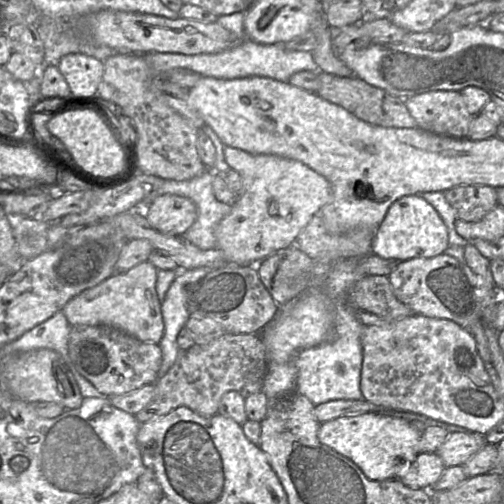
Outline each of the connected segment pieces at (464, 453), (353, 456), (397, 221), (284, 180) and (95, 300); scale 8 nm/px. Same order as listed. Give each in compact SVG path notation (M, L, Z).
M469 431L451 432L437 450L445 467L460 466L479 451L486 441L484 435Z
M386 412L338 417L321 423L318 431L321 443L349 458L367 478L375 481L398 478L419 454L420 437L411 422Z
M407 195L391 204L375 231L371 252L399 262L412 258L430 258L449 247L448 231L437 211L420 195Z
M224 146L224 157L230 169L239 173L243 183L230 213L215 229L217 248L222 251L228 264L256 266L276 251L294 245L302 229L332 196L328 180L300 161L276 155L251 154L231 146Z
M149 261L142 262L124 273L112 275L100 284L84 290L71 299L61 311L71 326L107 326L139 341L159 344L164 334L164 321L162 302L156 291L157 272L158 269Z

